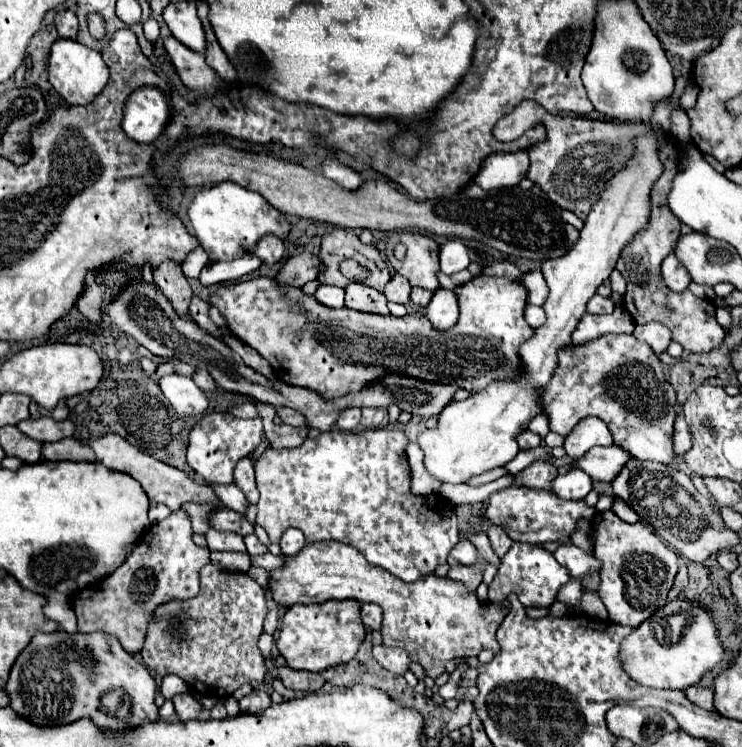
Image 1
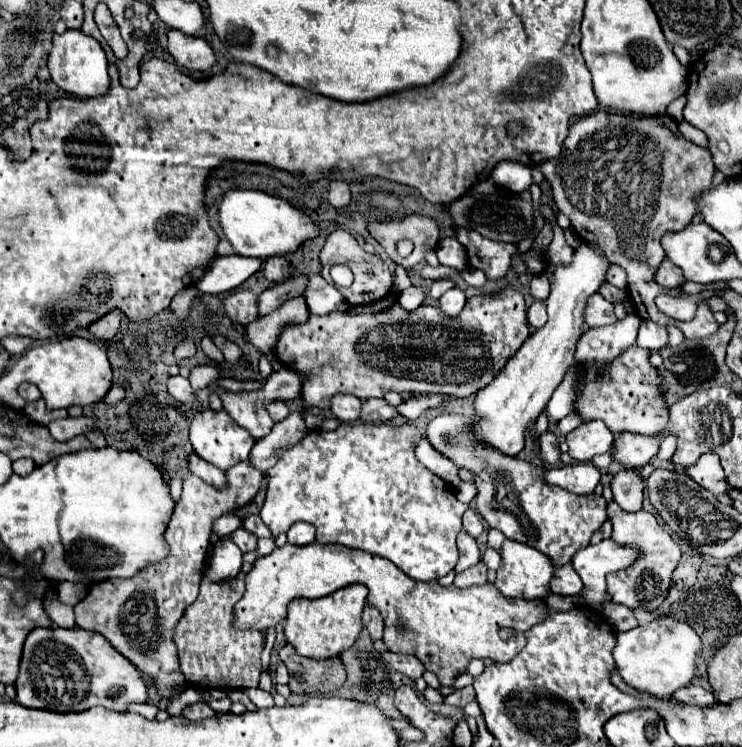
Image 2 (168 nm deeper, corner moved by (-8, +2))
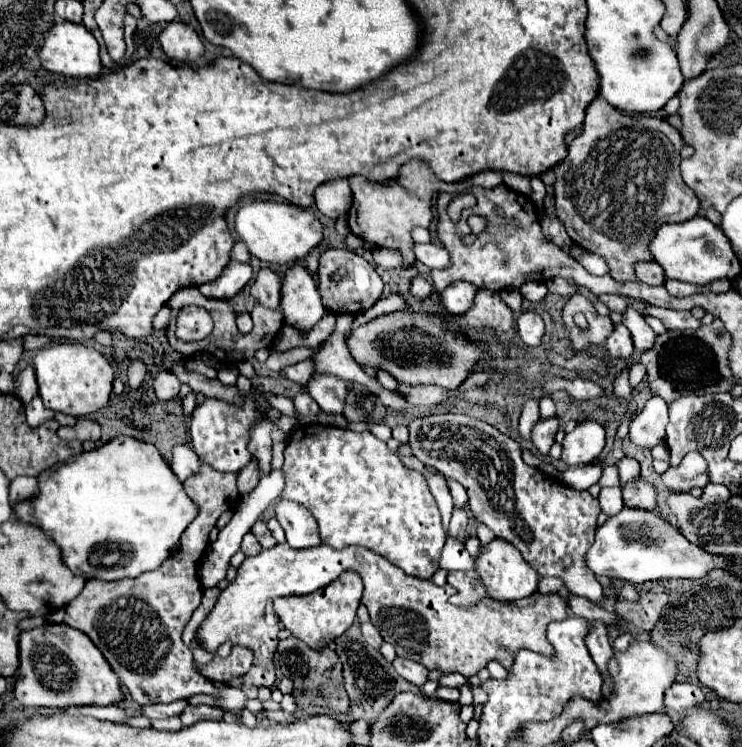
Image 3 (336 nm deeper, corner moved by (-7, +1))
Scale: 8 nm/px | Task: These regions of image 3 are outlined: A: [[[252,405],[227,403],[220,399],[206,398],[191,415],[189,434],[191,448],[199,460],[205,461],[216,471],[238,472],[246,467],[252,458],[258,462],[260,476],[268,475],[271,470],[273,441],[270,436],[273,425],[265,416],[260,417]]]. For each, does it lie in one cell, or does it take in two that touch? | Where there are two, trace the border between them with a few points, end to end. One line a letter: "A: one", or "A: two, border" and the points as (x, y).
A: two, border (265, 418), (257, 421), (250, 431), (247, 449), (253, 457)

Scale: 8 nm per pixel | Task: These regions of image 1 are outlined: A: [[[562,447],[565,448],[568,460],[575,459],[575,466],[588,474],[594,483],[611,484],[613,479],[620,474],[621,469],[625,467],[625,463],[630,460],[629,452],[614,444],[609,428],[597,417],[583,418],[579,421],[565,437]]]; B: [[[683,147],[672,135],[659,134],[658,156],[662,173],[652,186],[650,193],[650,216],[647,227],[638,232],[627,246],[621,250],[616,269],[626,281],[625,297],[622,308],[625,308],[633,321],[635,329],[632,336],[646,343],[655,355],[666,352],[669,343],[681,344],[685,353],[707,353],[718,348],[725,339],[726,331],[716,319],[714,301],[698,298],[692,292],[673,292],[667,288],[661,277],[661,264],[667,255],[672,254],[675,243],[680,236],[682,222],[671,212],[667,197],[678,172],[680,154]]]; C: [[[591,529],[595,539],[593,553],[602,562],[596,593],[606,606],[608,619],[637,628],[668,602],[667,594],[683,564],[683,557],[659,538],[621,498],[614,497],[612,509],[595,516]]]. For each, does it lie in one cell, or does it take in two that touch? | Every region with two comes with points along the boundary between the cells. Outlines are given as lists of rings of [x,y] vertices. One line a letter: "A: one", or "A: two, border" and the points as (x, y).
A: two, border (613, 444), (606, 446), (594, 445), (575, 460)
B: two, border (635, 325), (658, 321), (667, 328), (672, 340)
C: two, border (612, 508), (624, 521), (635, 522), (641, 520)

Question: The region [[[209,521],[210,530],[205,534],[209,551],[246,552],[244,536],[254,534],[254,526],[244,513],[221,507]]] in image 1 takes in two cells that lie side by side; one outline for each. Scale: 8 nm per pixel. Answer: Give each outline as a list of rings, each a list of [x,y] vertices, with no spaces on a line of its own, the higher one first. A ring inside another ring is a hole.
[[[221,507],[211,514],[210,529],[216,529],[223,532],[233,532],[240,536],[254,534],[253,524],[247,520],[244,513],[236,512],[229,508]]]
[[[210,529],[205,538],[209,551],[246,552],[244,537],[239,534]]]

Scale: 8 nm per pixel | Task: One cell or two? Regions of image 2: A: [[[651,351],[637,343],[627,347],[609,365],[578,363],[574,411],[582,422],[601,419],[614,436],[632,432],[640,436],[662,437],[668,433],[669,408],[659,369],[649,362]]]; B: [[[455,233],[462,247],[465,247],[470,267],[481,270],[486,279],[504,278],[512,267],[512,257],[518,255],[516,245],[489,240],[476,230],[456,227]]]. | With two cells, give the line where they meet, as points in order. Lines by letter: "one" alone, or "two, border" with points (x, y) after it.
A: one
B: one

